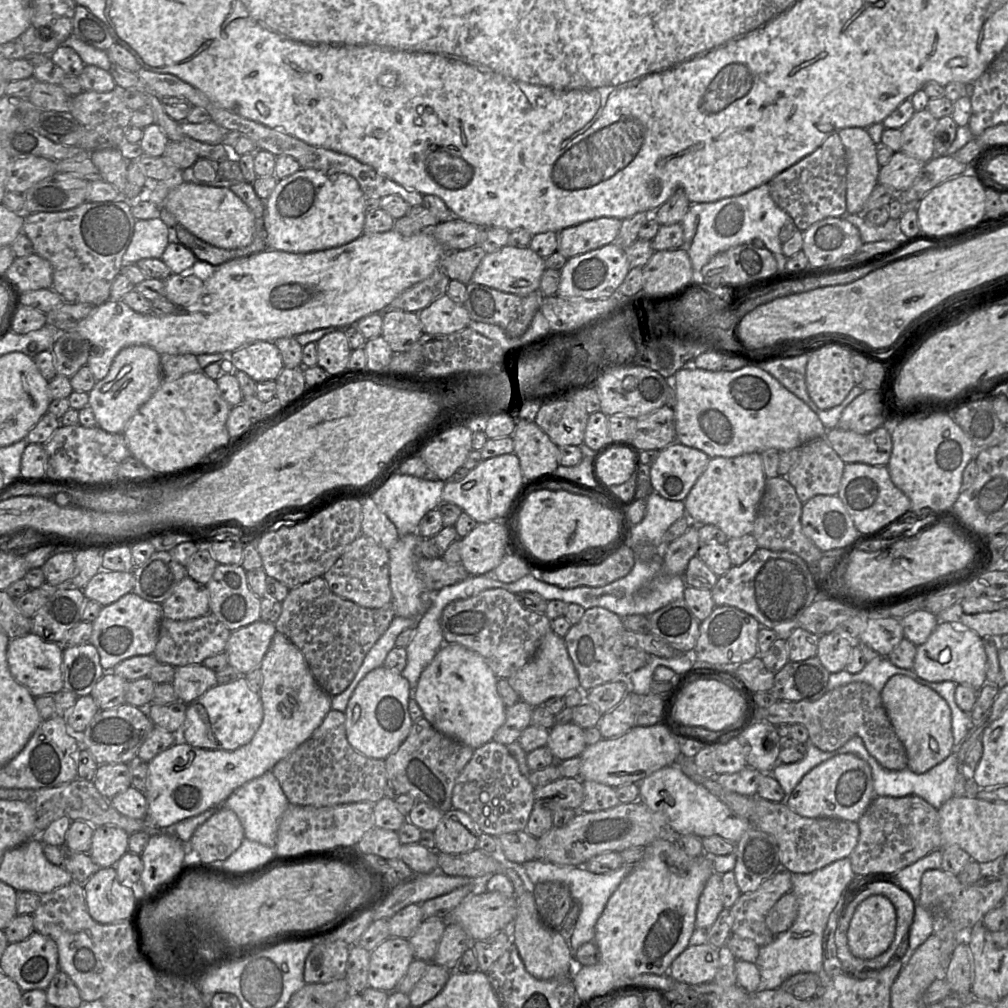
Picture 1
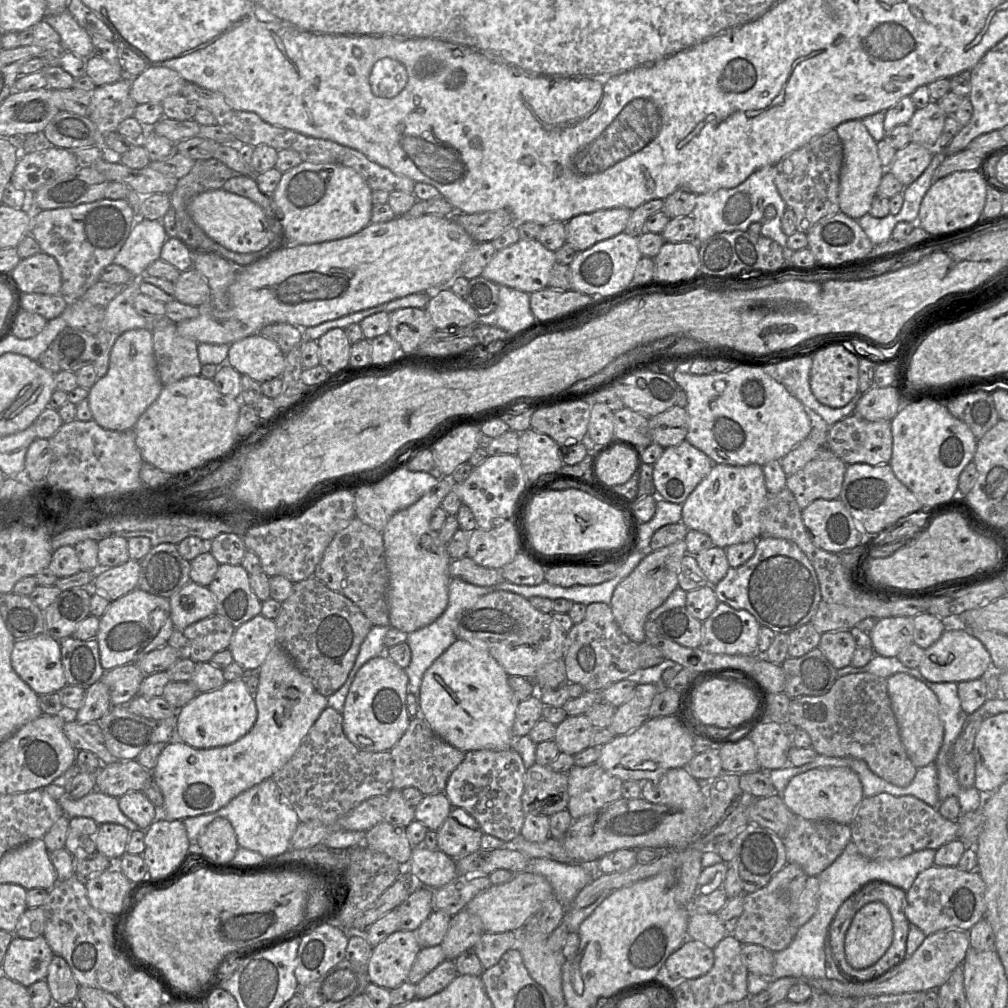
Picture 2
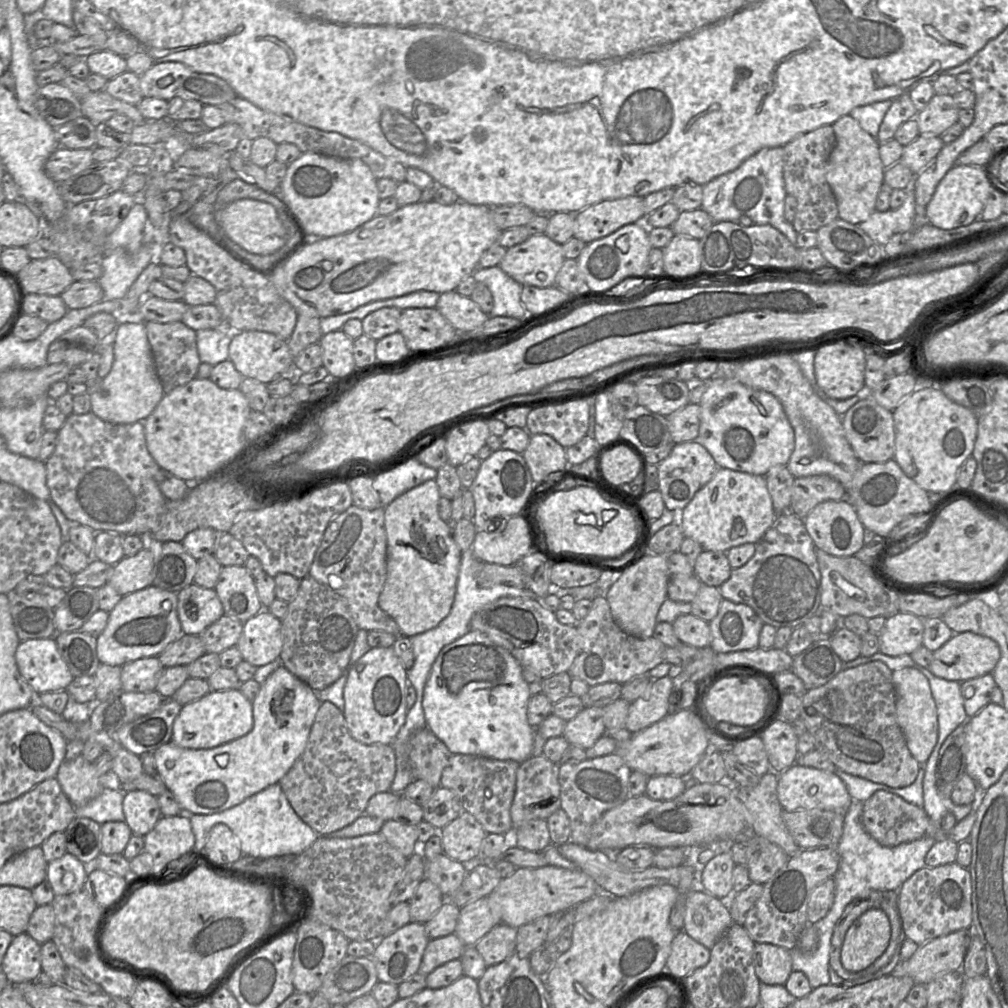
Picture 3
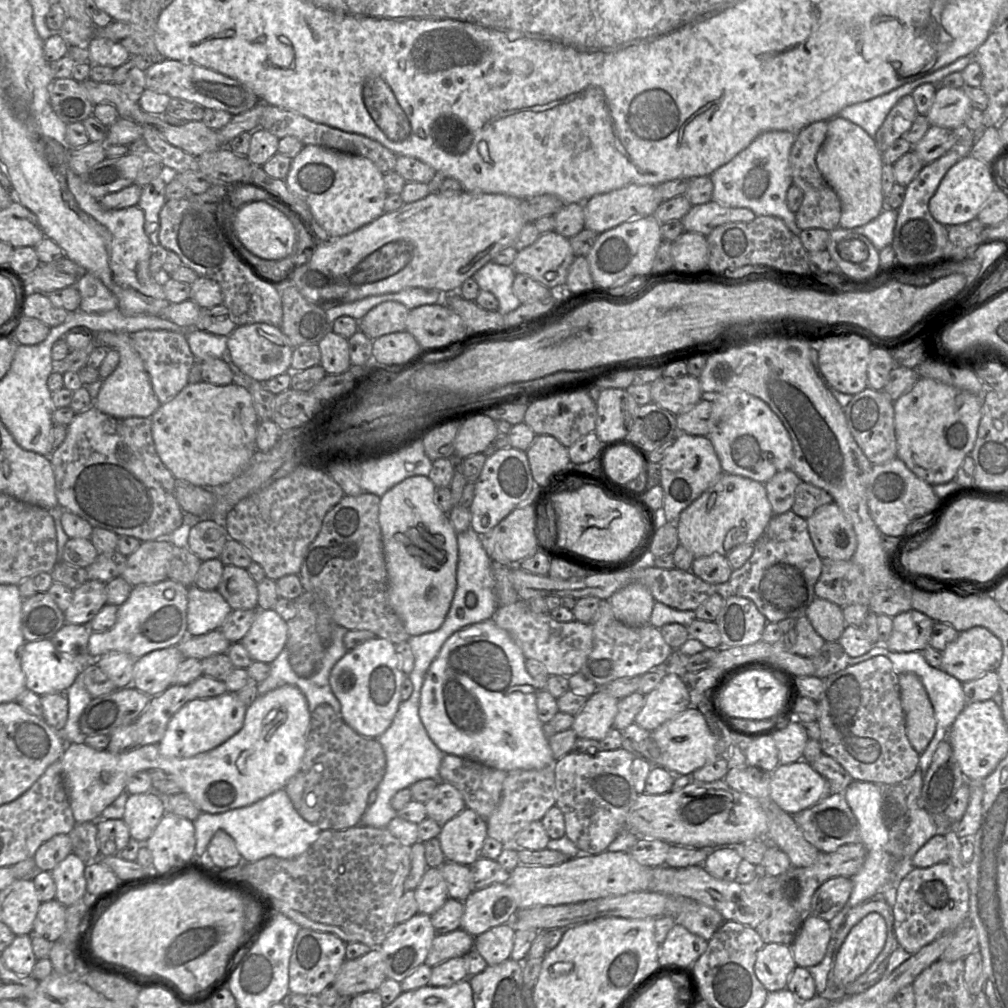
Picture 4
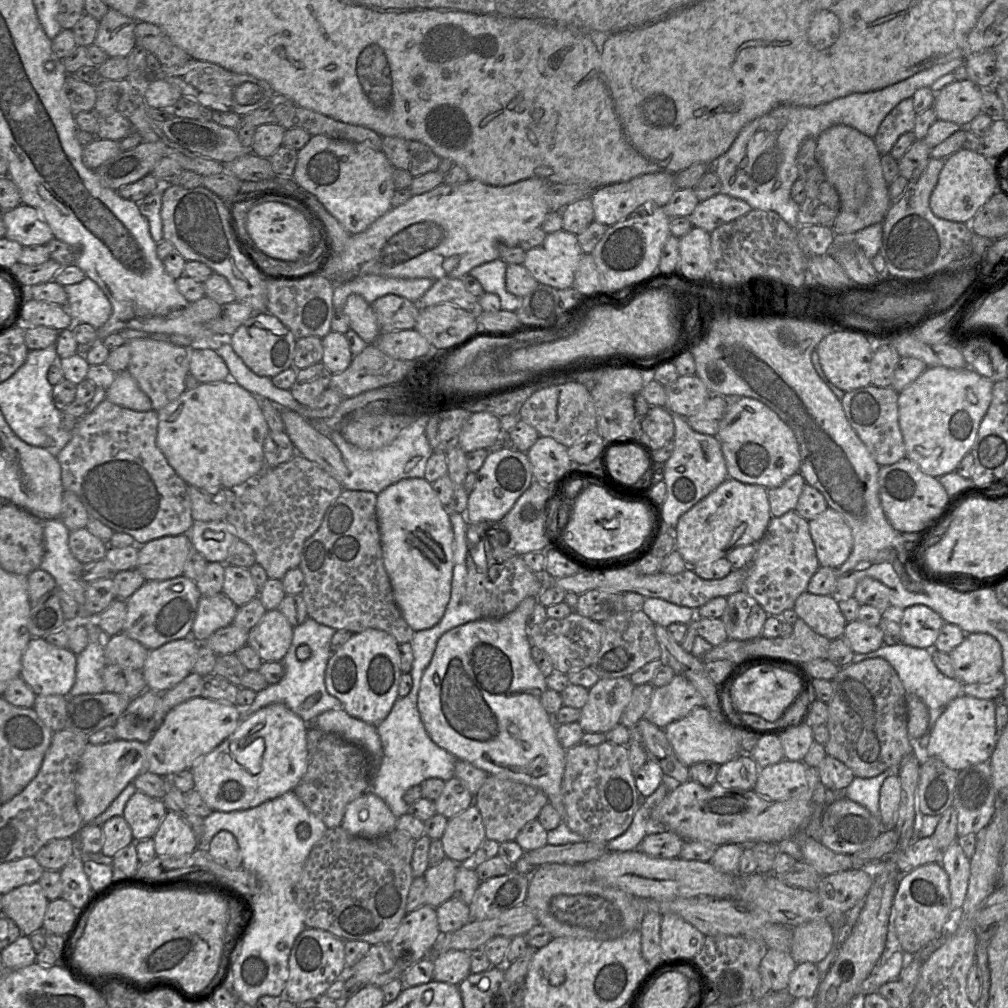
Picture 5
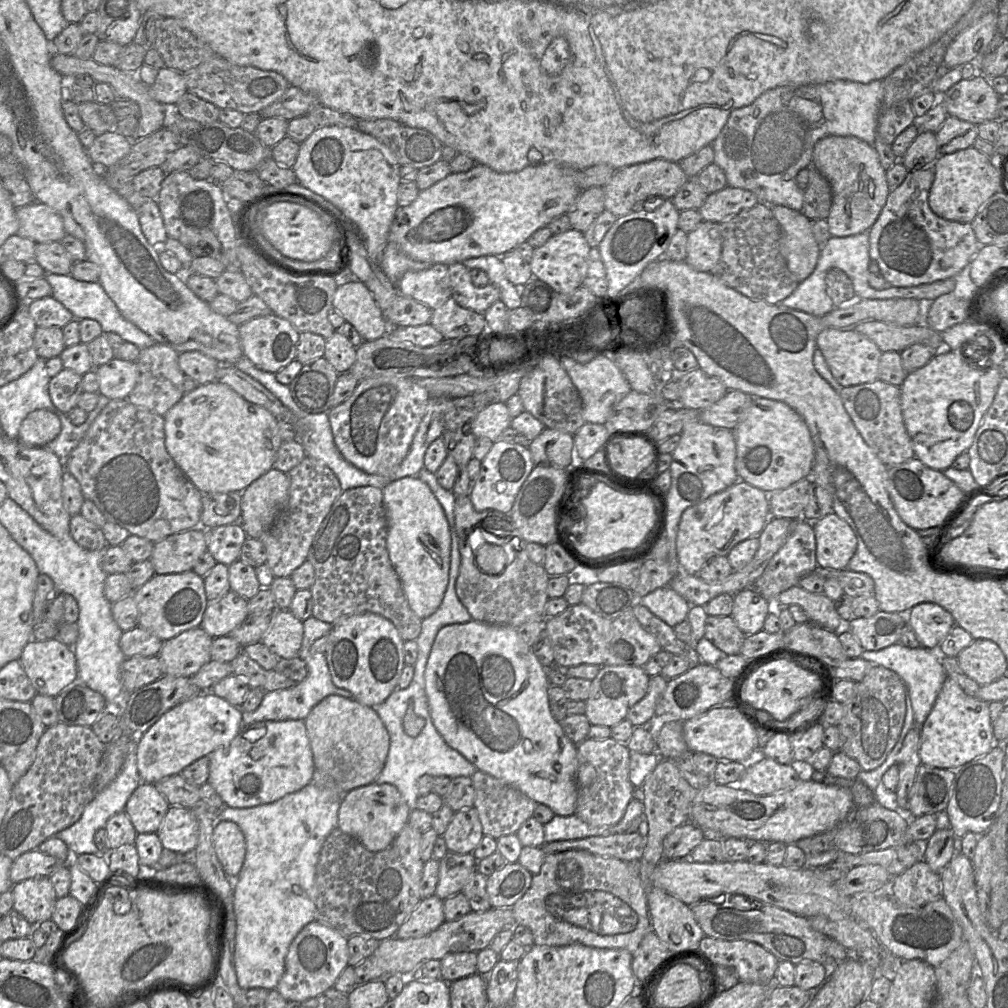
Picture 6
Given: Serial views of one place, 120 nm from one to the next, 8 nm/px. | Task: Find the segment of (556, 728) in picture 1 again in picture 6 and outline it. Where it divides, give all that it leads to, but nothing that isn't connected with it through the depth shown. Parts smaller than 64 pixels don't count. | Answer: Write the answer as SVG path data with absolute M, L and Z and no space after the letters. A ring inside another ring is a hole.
M603 665L591 682L590 695L586 700L584 715L592 725L612 728L626 719L628 711L640 701L648 689L650 676L641 666Z

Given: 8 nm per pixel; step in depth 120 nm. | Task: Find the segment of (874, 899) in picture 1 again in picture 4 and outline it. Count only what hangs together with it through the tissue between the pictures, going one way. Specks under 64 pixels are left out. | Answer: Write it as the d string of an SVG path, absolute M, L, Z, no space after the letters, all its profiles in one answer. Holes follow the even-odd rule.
M872 912L849 931L828 973L828 988L844 987L862 975L878 957L887 938L885 919Z

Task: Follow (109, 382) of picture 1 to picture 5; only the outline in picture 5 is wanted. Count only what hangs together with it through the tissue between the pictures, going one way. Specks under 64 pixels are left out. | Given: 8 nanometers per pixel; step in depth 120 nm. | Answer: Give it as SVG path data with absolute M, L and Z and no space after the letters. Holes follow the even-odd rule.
M127 369L116 374L114 381L106 389L106 399L135 411L152 410L149 397L139 388Z

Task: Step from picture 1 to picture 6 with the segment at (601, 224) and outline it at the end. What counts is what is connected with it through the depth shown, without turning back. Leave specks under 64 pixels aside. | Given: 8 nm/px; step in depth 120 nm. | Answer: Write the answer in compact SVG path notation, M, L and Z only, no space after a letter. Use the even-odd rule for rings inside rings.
M654 159L616 170L604 186L605 209L622 217L636 211L645 202L655 199L672 199L678 190L689 180L678 162Z

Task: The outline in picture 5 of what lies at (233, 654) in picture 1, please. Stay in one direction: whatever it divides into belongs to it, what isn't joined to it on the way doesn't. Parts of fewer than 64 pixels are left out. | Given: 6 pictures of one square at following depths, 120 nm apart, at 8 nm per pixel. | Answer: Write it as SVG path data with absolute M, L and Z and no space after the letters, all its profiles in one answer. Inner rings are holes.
M278 609L267 611L249 631L247 645L259 654L263 662L280 662L291 645L293 629Z

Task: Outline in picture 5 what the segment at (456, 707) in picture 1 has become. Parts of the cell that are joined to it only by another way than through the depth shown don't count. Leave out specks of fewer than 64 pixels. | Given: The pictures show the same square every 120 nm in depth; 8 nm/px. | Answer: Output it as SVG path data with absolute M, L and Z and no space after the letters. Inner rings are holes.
M526 597L514 611L502 618L480 618L445 632L439 638L432 659L422 675L417 707L424 728L436 745L447 751L455 757L456 760L466 761L485 771L488 775L511 779L541 789L546 794L549 804L558 811L564 821L565 806L563 803L561 785L565 769L566 749L564 749L558 741L557 725L551 723L550 714L546 712L542 705L542 695L548 689L546 677L542 674L532 658L532 647L528 637L528 619L537 603L537 597Z

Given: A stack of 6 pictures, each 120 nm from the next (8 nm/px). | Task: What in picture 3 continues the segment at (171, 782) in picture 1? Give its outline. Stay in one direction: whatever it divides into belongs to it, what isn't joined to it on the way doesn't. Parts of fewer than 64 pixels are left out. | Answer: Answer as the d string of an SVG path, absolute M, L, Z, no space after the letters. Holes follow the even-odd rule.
M281 665L261 685L260 692L252 703L253 728L238 739L209 749L182 748L169 742L153 752L157 772L178 800L183 813L213 814L234 807L268 786L279 783L303 753L316 713L321 706L321 701L311 687Z

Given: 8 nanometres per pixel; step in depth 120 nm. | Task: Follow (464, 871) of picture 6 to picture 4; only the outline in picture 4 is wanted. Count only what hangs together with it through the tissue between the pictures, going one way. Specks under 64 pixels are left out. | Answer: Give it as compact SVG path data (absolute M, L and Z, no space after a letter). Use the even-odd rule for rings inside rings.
M428 867L414 892L419 913L428 915L440 909L450 897L439 867Z

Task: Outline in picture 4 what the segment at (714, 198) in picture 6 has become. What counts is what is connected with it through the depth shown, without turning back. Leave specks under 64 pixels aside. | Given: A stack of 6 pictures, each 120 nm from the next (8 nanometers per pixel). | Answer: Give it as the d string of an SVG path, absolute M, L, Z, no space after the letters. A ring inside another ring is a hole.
M715 201L692 205L681 219L684 230L707 236L711 231L728 222L750 222L756 215L748 208L723 206Z

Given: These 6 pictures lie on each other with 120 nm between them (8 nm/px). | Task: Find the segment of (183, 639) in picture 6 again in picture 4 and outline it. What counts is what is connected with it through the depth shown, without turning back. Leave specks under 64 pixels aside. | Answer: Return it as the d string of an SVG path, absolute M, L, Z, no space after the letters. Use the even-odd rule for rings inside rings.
M178 646L154 650L135 661L132 684L150 697L173 685L173 678L184 656Z

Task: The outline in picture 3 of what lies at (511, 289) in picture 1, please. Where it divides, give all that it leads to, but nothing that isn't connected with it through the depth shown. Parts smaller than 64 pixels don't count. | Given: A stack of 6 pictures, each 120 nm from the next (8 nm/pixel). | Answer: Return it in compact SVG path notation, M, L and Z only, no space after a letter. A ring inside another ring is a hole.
M546 235L529 236L524 242L507 248L500 268L521 285L547 288L556 285L556 276L565 260L562 245Z

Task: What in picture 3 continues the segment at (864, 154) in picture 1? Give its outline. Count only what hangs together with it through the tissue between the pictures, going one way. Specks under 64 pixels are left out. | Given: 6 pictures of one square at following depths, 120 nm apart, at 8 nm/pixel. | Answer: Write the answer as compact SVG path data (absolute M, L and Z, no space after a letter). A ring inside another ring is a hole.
M850 115L840 117L832 127L836 140L826 165L826 179L836 198L838 218L858 225L876 211L876 199L884 182L886 168L880 159L880 143Z

